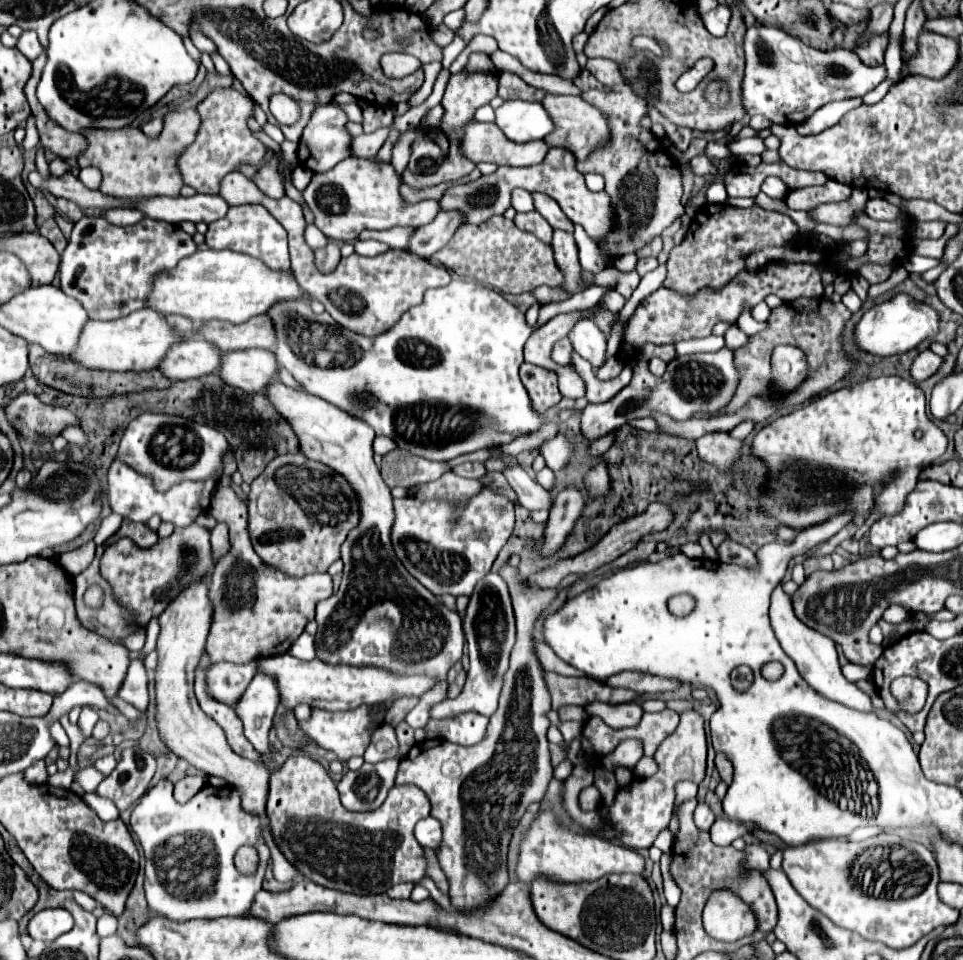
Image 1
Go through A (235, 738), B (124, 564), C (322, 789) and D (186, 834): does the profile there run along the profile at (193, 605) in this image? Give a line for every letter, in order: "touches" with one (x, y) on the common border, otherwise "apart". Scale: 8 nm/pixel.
A: touches (213, 719)
B: touches (181, 590)
C: touches (267, 796)
D: touches (241, 804)

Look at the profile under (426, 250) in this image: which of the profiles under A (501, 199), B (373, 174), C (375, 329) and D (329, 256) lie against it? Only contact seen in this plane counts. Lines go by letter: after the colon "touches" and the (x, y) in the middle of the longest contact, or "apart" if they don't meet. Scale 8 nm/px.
A: touches (455, 212)
B: touches (429, 222)
C: touches (416, 255)
D: apart

